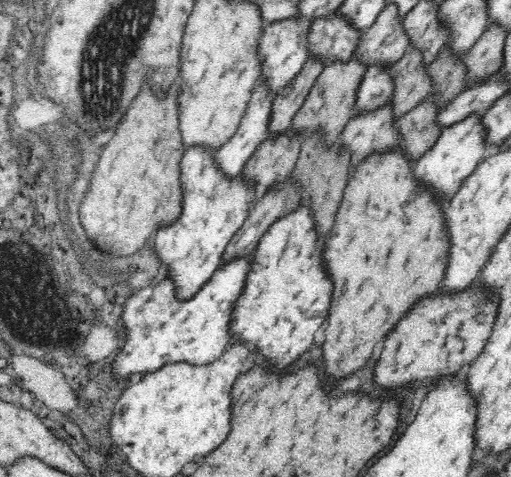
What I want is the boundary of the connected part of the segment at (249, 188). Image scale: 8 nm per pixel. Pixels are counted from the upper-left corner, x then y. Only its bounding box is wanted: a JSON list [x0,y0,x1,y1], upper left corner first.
[154,143,258,297]

